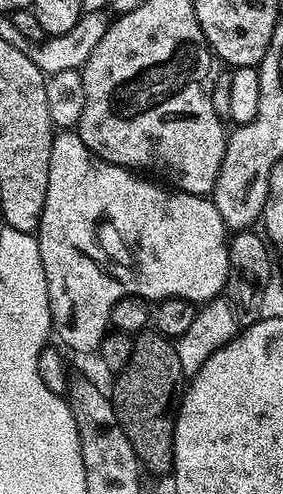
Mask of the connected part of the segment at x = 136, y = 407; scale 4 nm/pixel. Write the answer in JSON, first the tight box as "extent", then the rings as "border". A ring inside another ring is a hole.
{"extent":[108,329,188,475],"border":[[[153,329],[139,331],[137,335],[133,336],[133,340],[132,357],[128,361],[128,365],[124,365],[124,369],[113,376],[114,388],[109,388],[108,398],[114,406],[116,421],[124,433],[124,437],[128,437],[128,441],[132,441],[132,449],[136,453],[139,464],[147,472],[155,471],[156,474],[162,475],[166,471],[167,474],[174,470],[174,426],[188,377],[180,369],[177,346],[158,331]]]}

